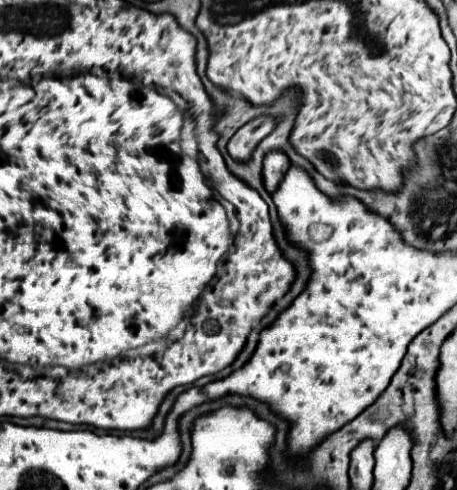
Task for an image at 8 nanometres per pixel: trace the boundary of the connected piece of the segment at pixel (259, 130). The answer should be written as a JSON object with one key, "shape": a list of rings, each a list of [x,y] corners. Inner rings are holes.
{"shape":[[[262,115],[262,117],[252,119],[244,127],[240,127],[236,131],[236,135],[230,139],[228,153],[236,161],[250,161],[252,153],[254,153],[254,149],[258,145],[258,141],[262,141],[270,131],[272,131],[272,117]]]}

